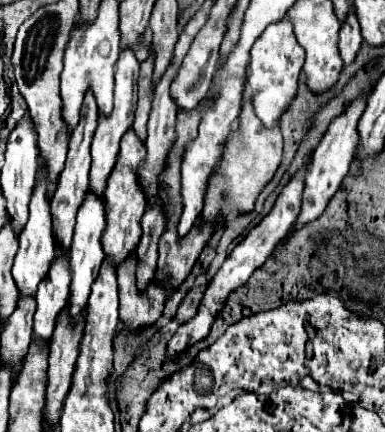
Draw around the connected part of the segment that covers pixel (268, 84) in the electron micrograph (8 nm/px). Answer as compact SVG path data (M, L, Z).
M287 20L271 24L265 34L261 34L261 38L253 44L247 74L247 92L253 100L253 110L265 128L273 128L279 122L281 114L289 108L289 102L295 98L297 78L301 74L303 62L305 50L301 50L301 46L297 44L293 26Z

